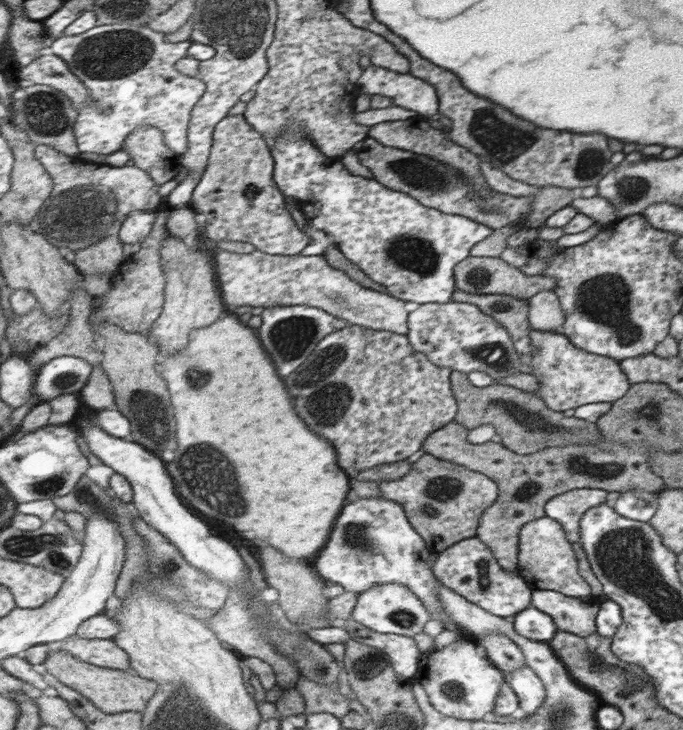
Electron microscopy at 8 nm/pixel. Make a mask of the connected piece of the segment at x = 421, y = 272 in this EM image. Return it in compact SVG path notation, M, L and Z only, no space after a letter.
M291 127L286 135L277 140L273 160L276 162L274 180L286 196L296 198L299 209L312 224L312 228L322 230L345 253L352 264L358 265L362 272L382 284L386 293L405 302L446 303L453 300L457 292L456 266L472 256L471 252L478 243L492 236L494 229L480 224L470 217L442 212L428 208L415 197L405 192L384 186L375 179L352 175L342 165L339 157L323 154L318 147L309 142L299 127Z

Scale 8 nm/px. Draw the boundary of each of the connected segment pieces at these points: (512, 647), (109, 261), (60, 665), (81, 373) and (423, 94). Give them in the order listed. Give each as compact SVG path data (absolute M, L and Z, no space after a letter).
M506 634L486 635L480 642L487 649L486 658L504 674L526 666L521 649Z
M109 236L85 250L76 254L74 264L86 276L115 274L124 264L130 260L126 255L126 248L120 236Z
M63 651L53 652L52 658L48 661L46 667L48 672L55 675L62 683L78 689L83 695L89 697L98 708L110 714L132 711L144 714L148 710L151 700L160 690L160 683L157 679L143 677L134 670L101 668L80 661L72 654Z
M61 356L44 365L36 381L40 403L48 403L64 394L81 392L91 382L94 364L78 356Z
M371 64L357 80L364 94L380 94L392 100L393 106L401 106L417 115L432 117L439 112L436 88L421 78L399 73Z

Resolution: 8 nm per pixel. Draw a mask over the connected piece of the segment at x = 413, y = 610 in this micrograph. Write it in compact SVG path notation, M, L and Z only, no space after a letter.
M400 584L378 586L370 591L362 592L358 595L352 618L373 632L409 637L422 633L425 624L431 620L428 609L420 598L405 585Z

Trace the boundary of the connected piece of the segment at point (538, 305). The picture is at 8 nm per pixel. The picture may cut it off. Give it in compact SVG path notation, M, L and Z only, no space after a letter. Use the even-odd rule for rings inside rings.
M542 290L529 298L529 320L534 331L563 334L564 311L554 291Z

